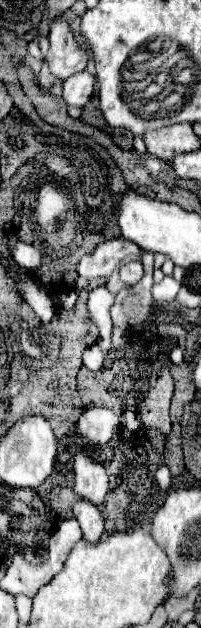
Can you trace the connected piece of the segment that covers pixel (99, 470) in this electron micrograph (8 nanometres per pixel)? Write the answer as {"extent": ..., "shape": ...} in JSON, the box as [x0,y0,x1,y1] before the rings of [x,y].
{"extent":[73,453,109,506],"shape":[[[79,453],[74,457],[73,469],[75,472],[75,494],[83,500],[93,502],[99,506],[109,492],[109,478],[105,466],[91,460],[90,457]]]}

